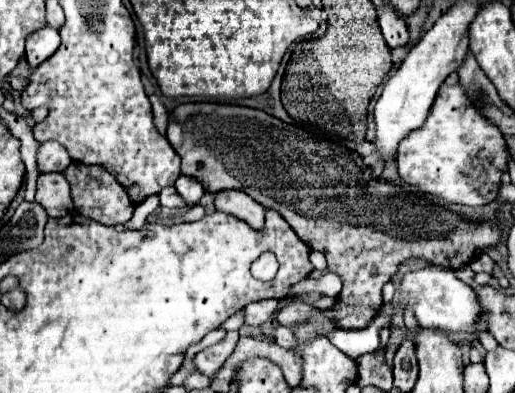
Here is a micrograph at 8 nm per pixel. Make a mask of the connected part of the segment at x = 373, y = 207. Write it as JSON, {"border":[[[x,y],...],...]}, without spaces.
{"border":[[[187,102],[179,104],[169,116],[167,140],[181,156],[181,174],[201,182],[205,190],[217,194],[221,190],[241,190],[265,208],[277,210],[295,234],[311,248],[325,254],[329,270],[337,272],[343,280],[343,290],[327,316],[337,320],[339,328],[365,328],[365,324],[379,312],[381,288],[397,272],[397,266],[411,258],[421,256],[427,262],[441,264],[443,268],[457,268],[467,264],[479,248],[495,246],[499,240],[499,228],[491,224],[473,224],[461,220],[457,214],[421,198],[413,190],[397,188],[389,182],[373,178],[361,156],[335,142],[335,148],[309,130],[285,124],[263,110],[253,110],[235,104],[211,104],[211,102]]]}

